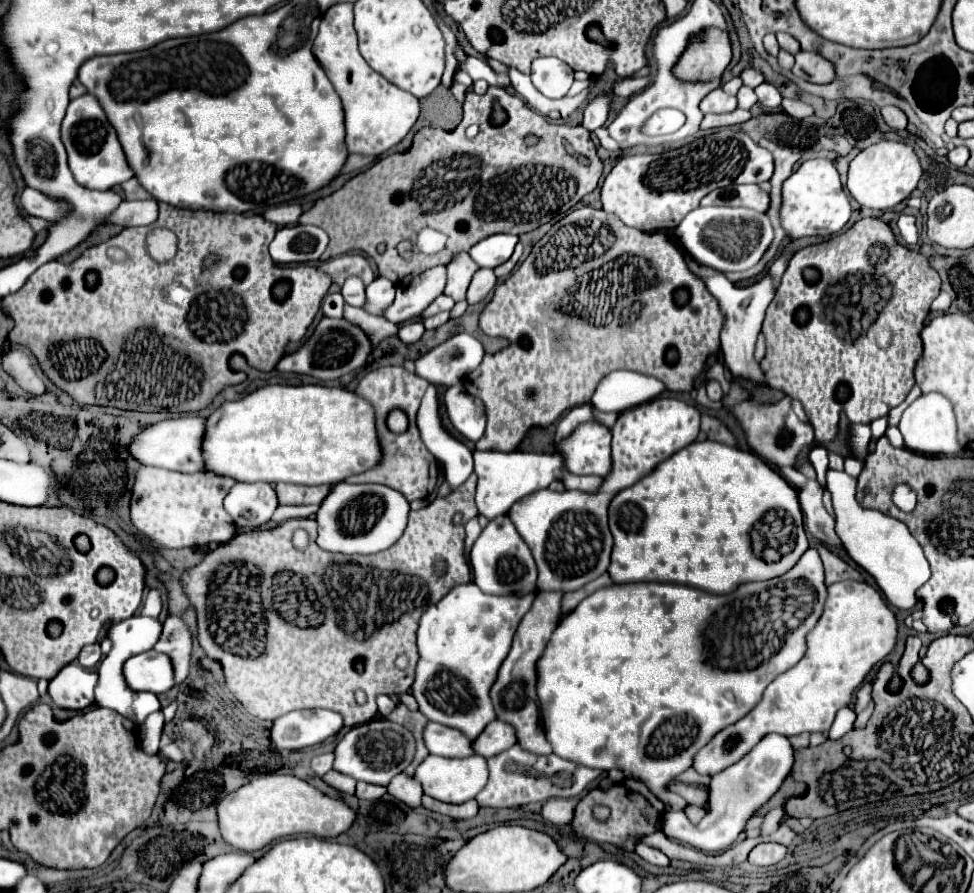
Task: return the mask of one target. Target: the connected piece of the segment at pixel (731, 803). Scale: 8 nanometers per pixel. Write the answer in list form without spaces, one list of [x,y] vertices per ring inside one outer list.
[[[777,733],[765,735],[741,761],[711,777],[707,815],[697,825],[693,825],[683,811],[669,811],[665,813],[663,833],[699,851],[707,853],[725,851],[735,843],[747,819],[773,797],[773,793],[779,789],[779,785],[791,771],[791,765],[793,765],[793,747],[789,739]]]

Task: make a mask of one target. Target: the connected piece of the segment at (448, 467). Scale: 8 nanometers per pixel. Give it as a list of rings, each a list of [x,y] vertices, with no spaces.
[[[429,385],[421,400],[416,424],[423,443],[433,453],[433,457],[441,463],[445,481],[449,483],[451,489],[457,489],[473,473],[473,455],[459,439],[451,437],[443,429],[439,419],[437,388],[434,385]]]

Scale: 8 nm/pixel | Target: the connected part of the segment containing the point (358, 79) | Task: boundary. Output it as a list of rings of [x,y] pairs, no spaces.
[[[337,3],[327,9],[313,43],[313,55],[317,57],[337,95],[341,97],[345,111],[345,145],[349,155],[357,153],[365,157],[377,157],[407,135],[407,131],[419,117],[419,101],[411,93],[389,83],[365,63],[357,49],[353,3]]]

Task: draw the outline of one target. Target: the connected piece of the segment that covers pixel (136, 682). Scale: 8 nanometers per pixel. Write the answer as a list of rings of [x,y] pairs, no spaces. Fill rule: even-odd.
[[[153,649],[127,659],[123,677],[133,691],[151,691],[157,695],[173,687],[173,667],[169,657]]]

